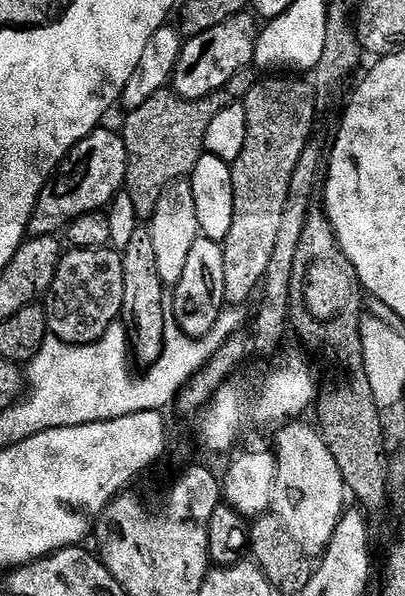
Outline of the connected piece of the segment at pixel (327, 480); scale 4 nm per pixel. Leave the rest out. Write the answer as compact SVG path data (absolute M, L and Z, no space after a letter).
M291 422L277 429L278 450L276 449L277 465L274 490L272 492L271 509L282 518L284 526L293 536L300 548L309 558L321 557L337 528L339 520L346 510L345 500L348 500L348 490L340 474L336 458L332 458L332 450L322 440L322 433L317 427L302 424L306 422Z

